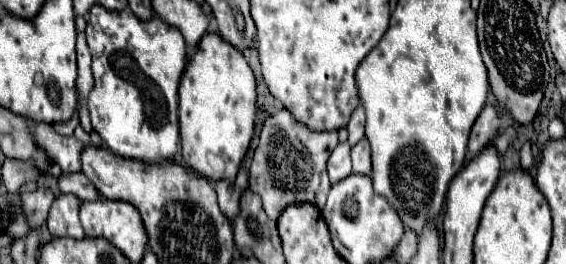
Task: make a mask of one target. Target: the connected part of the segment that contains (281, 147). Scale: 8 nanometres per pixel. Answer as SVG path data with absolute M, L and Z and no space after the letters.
M279 109L265 119L261 139L253 153L249 169L249 189L261 197L269 219L275 221L283 209L293 203L313 203L323 209L331 189L325 163L335 147L337 131L315 133L309 127L297 123L297 119L291 117L287 109Z

